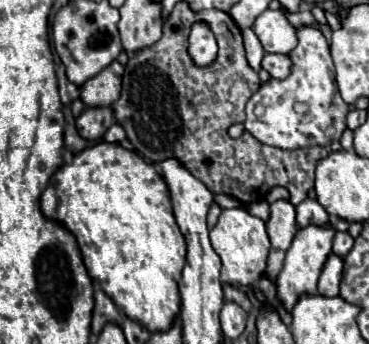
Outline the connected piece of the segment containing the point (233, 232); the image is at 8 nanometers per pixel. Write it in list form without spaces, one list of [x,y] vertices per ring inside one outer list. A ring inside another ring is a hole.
[[[223,209],[217,225],[211,229],[209,239],[213,243],[215,253],[221,257],[221,281],[229,285],[255,285],[261,277],[267,255],[269,255],[269,237],[265,231],[265,223],[253,217],[245,209]]]

